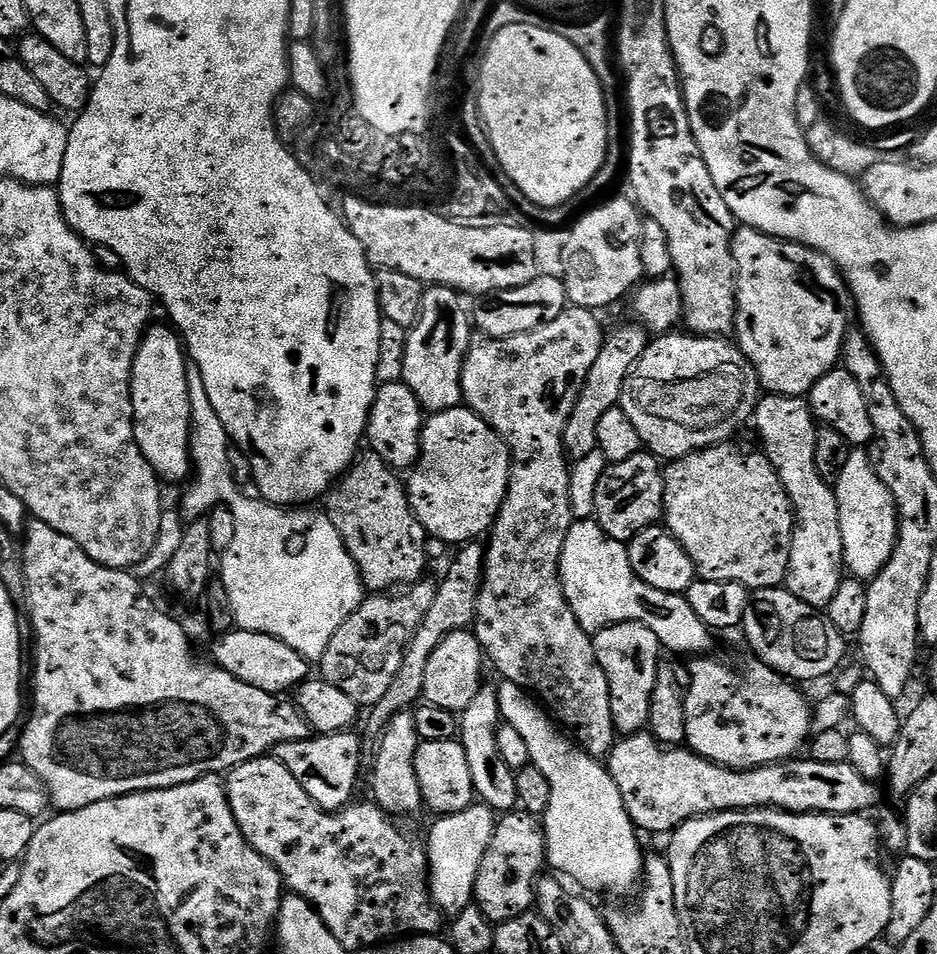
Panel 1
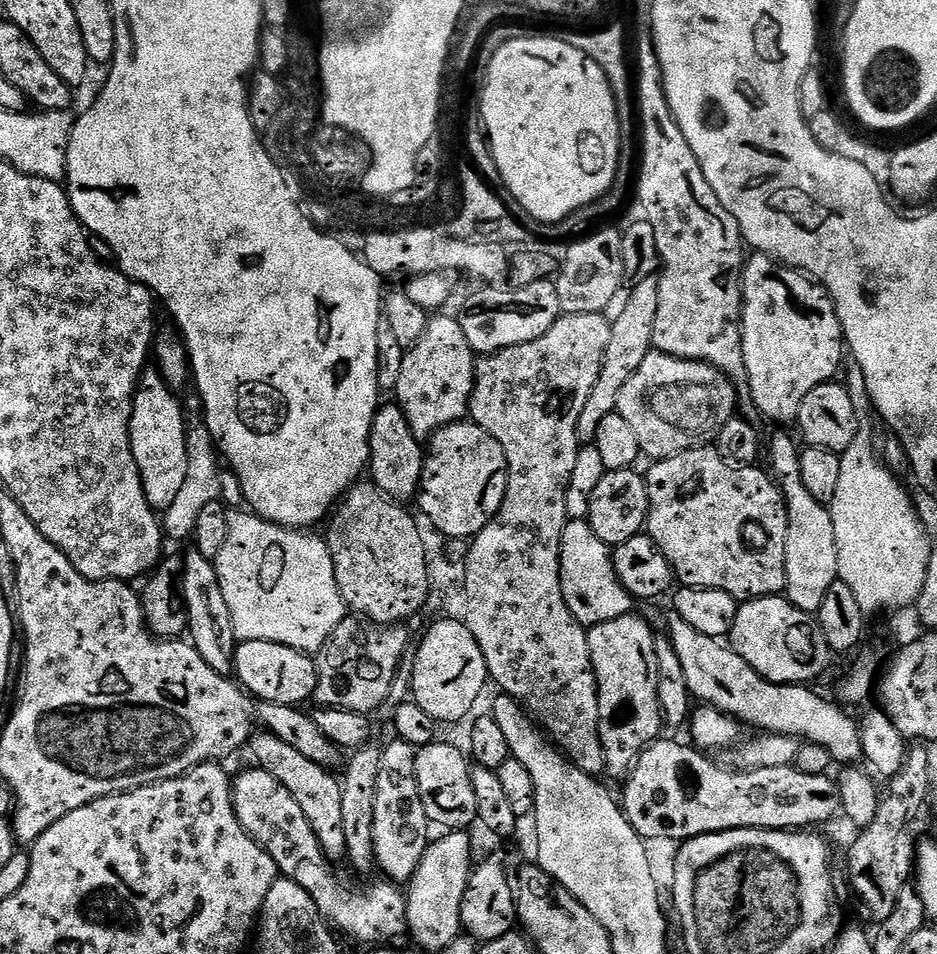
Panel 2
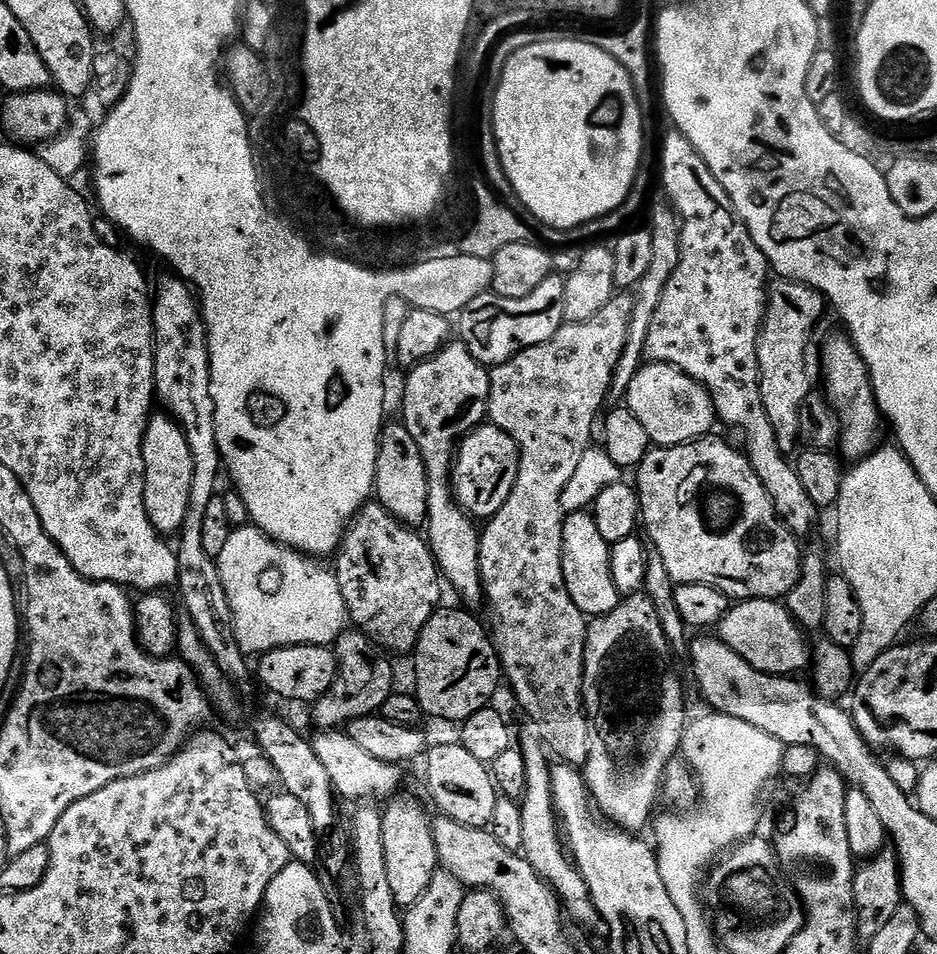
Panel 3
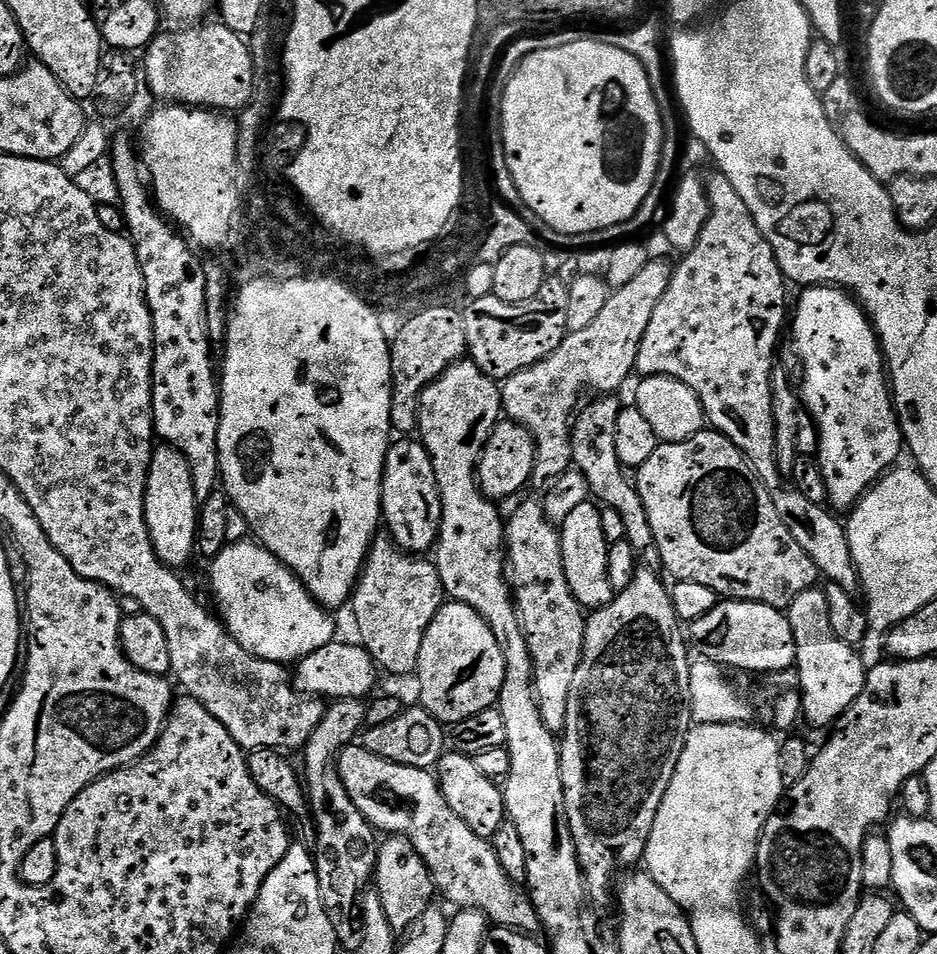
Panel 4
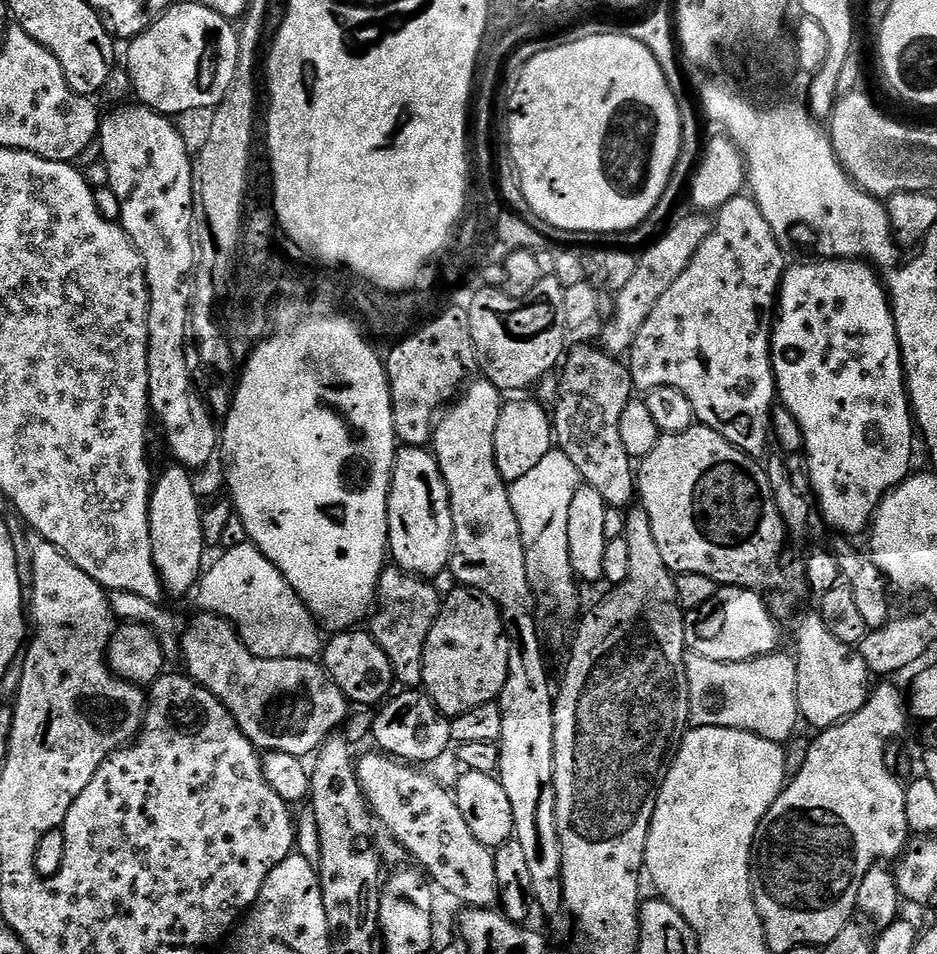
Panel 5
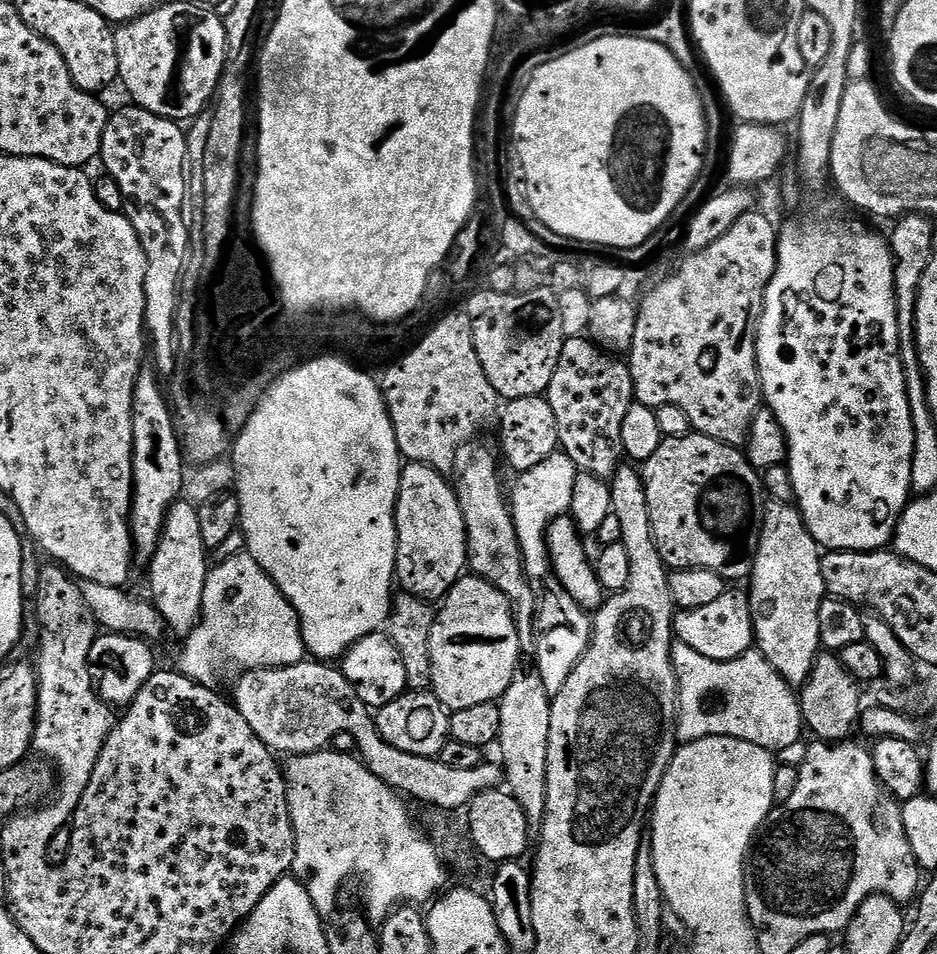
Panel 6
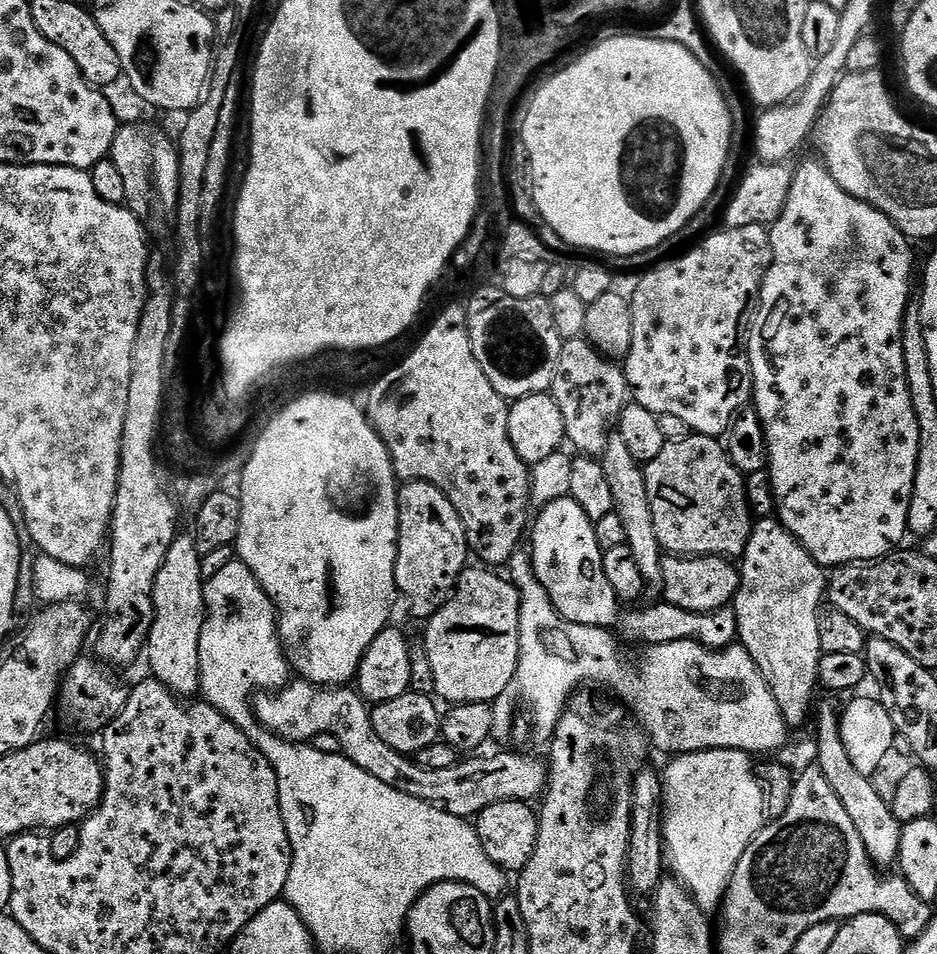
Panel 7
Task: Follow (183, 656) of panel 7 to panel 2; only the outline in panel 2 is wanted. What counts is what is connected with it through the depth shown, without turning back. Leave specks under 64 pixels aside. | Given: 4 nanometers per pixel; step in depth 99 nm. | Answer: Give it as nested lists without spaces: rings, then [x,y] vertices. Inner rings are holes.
[[[148,370],[140,377],[136,396],[132,400],[130,432],[134,458],[140,467],[140,477],[144,480],[148,500],[157,510],[166,510],[171,506],[187,476],[190,424],[184,421],[184,408],[176,392],[177,389],[159,371]]]

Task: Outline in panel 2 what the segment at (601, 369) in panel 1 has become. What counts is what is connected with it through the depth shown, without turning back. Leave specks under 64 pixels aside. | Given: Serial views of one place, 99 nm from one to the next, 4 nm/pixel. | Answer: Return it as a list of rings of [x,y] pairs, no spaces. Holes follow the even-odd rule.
[[[651,276],[645,280],[636,280],[636,289],[632,297],[624,304],[620,317],[612,320],[612,334],[610,346],[606,350],[606,358],[602,364],[598,382],[594,382],[594,390],[590,399],[586,401],[586,410],[582,410],[580,419],[580,438],[584,442],[592,442],[596,439],[598,426],[602,426],[606,414],[615,412],[618,409],[618,398],[622,394],[622,386],[630,382],[634,370],[646,362],[646,358],[653,352],[652,339],[654,338],[654,318],[658,318],[658,290],[659,279]]]

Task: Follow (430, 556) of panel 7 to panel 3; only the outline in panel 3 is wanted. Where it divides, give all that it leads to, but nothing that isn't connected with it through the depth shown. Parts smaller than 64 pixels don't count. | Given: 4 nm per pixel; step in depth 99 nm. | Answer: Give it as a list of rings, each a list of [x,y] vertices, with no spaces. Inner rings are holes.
[[[402,422],[385,423],[380,433],[374,496],[383,508],[390,510],[404,524],[420,526],[428,519],[426,462],[422,462],[422,450],[418,450],[418,442],[410,438],[410,430],[406,430]]]

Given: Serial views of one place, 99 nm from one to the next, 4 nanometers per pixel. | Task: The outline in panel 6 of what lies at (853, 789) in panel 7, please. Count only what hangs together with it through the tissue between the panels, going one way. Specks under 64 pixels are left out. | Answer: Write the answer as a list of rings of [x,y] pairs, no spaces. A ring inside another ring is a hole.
[[[821,654],[816,657],[812,672],[798,692],[800,714],[804,718],[804,727],[820,742],[843,742],[853,735],[852,727],[856,728],[861,719],[860,706],[861,685],[849,675],[840,662],[839,655]]]

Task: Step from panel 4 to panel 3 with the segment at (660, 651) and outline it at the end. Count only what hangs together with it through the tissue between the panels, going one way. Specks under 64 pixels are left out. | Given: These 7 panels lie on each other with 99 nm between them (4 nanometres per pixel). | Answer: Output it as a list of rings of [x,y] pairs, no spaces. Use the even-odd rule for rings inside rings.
[[[639,592],[634,596],[625,597],[619,606],[611,611],[610,614],[595,617],[588,626],[586,650],[584,651],[584,711],[587,712],[592,729],[592,748],[588,751],[588,759],[582,765],[582,775],[585,784],[588,786],[590,800],[593,805],[600,807],[599,815],[605,821],[619,826],[624,830],[637,830],[648,819],[651,821],[652,807],[662,792],[662,781],[664,771],[671,760],[677,759],[684,743],[684,730],[686,719],[684,720],[684,688],[680,685],[680,676],[672,669],[674,655],[666,634],[663,633],[662,623],[659,622],[658,614],[649,596]]]

